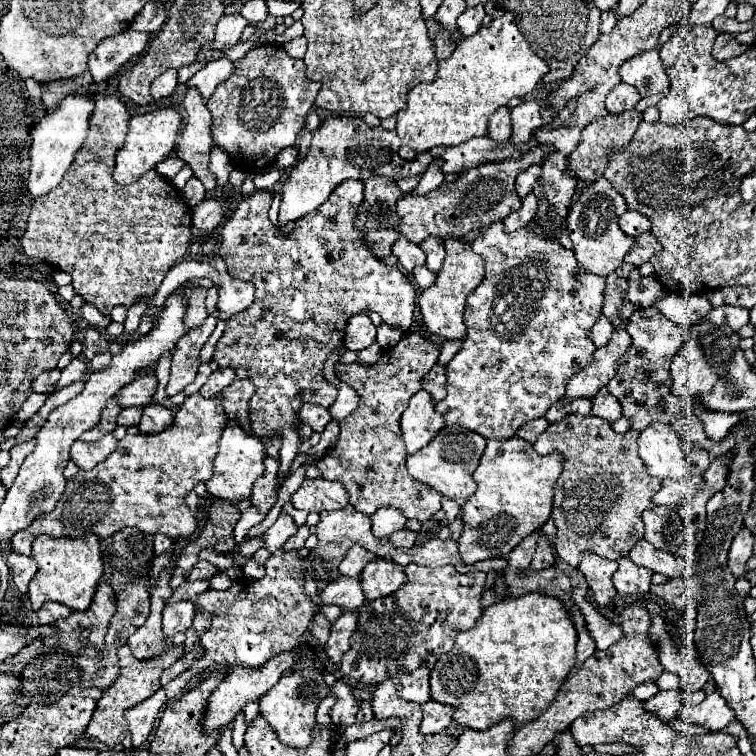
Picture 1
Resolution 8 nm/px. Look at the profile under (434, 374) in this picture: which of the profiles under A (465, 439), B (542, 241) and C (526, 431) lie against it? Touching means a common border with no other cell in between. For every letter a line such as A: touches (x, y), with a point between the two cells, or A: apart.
A: apart
B: touches (445, 386)
C: apart

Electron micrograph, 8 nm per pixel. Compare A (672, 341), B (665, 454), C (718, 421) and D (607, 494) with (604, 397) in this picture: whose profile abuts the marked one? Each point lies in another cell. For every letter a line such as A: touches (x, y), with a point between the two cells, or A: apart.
A: touches (617, 400)
B: apart
C: apart
D: touches (602, 418)

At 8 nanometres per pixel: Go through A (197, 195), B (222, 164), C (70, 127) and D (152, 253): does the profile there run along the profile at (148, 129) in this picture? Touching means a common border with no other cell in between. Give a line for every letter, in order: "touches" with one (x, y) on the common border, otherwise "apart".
A: apart
B: apart
C: apart
D: touches (115, 160)

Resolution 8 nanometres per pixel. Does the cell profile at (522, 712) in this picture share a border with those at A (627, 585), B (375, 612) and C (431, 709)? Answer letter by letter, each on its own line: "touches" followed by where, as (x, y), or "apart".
A: apart
B: touches (449, 651)
C: touches (446, 704)

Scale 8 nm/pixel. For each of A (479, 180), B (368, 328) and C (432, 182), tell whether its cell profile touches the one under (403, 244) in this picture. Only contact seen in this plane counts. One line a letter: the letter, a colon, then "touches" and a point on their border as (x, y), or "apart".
A: touches (409, 239)
B: apart
C: apart

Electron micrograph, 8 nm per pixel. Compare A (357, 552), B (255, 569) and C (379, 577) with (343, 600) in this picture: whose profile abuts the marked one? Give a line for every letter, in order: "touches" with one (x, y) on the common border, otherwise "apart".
A: touches (348, 576)
B: apart
C: touches (361, 588)

